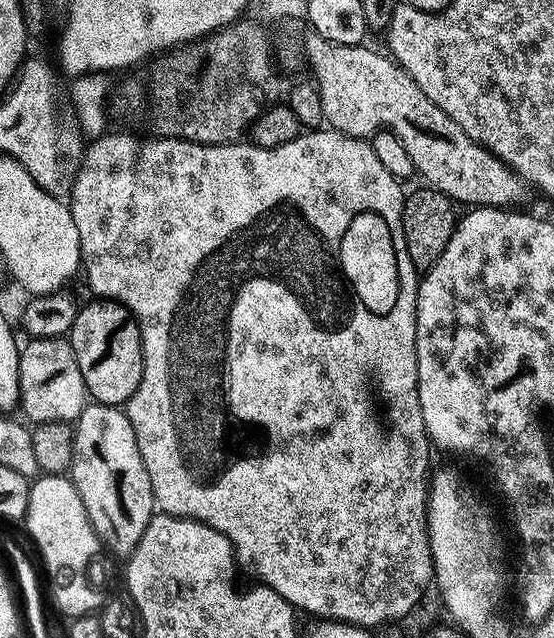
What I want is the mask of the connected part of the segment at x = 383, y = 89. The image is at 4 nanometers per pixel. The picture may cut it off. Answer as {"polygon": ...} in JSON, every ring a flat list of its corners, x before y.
{"polygon":[[316,35,309,36,305,45,305,57,309,60,309,65,313,68,312,80,321,92,322,115,327,122,328,128,338,132,345,133,349,137,359,137,362,139,372,138,373,134,382,131,388,131,395,134,399,143,403,145,407,155,411,155,411,163,414,170,419,174,426,186,437,189,443,195,447,195,455,203,461,201,465,207,488,207,490,209,513,209,521,207,525,201,526,182,522,181,521,176,502,163,497,156,488,149,484,149,479,143,475,143,403,71,401,66,393,60,392,56,384,52,376,53,373,49,368,49,368,44,359,45,340,45,331,43]]}

